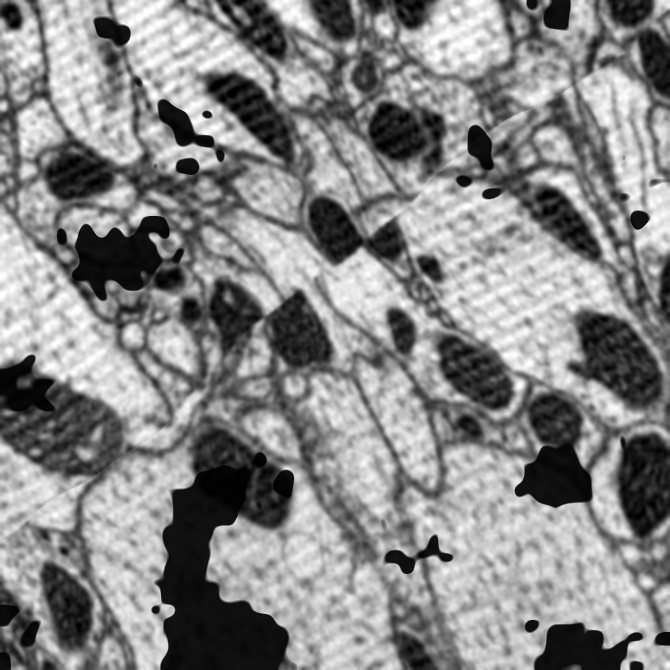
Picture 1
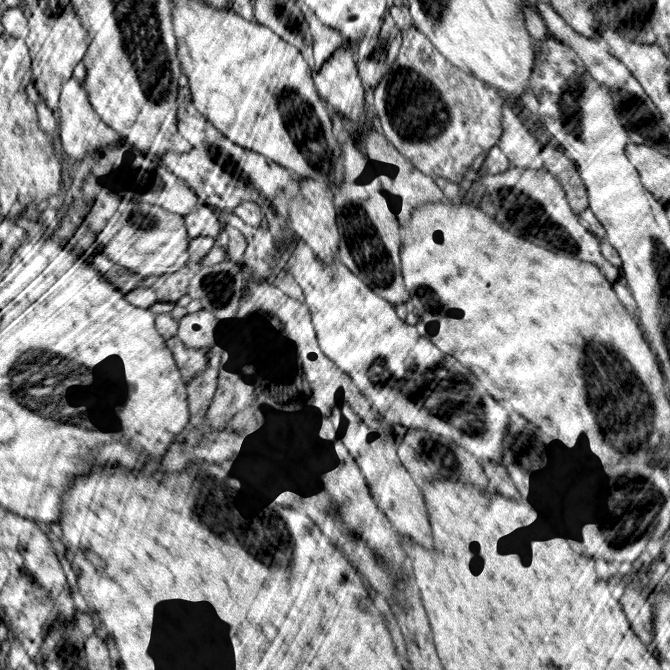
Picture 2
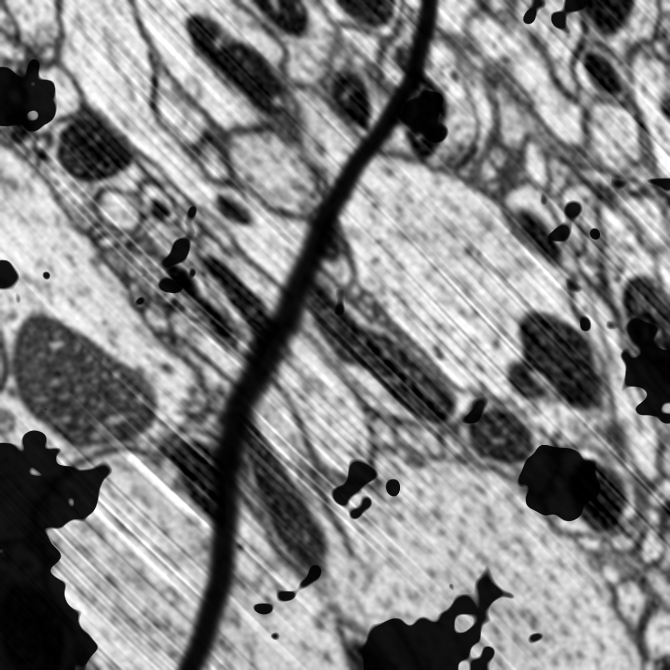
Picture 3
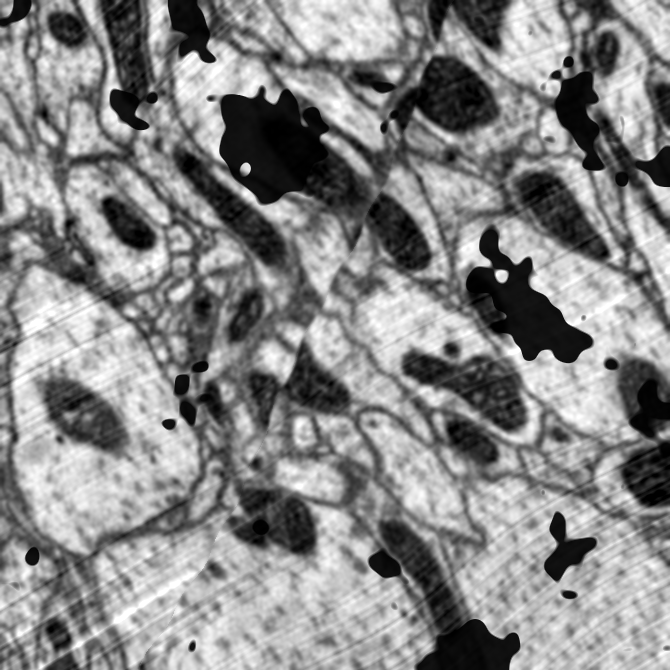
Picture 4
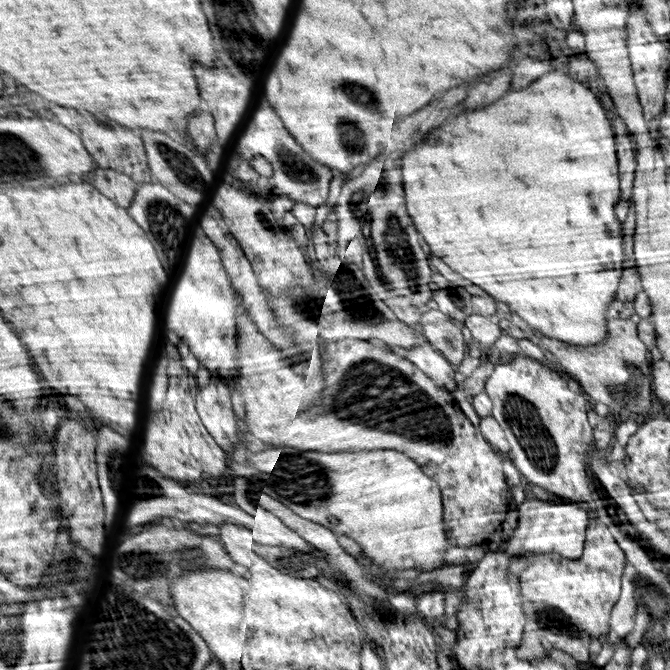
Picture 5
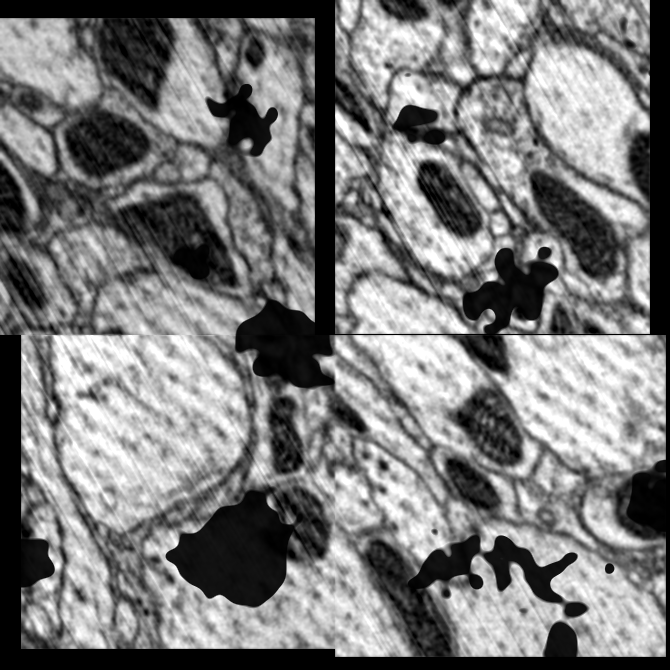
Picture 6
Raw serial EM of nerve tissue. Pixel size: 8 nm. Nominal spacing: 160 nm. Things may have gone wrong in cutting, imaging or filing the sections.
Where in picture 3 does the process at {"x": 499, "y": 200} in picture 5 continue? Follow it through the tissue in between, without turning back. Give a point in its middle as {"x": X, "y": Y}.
{"x": 86, "y": 377}

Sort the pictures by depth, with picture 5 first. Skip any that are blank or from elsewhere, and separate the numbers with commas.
5, 6, 4, 2, 1, 3

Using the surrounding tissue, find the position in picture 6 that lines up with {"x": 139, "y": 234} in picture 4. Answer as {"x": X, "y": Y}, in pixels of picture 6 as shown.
{"x": 450, "y": 210}

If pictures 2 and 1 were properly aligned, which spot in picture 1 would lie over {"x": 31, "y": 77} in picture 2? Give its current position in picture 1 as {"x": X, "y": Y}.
{"x": 9, "y": 94}

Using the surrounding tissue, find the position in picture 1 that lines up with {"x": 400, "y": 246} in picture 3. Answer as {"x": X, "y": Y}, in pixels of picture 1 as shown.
{"x": 430, "y": 236}

